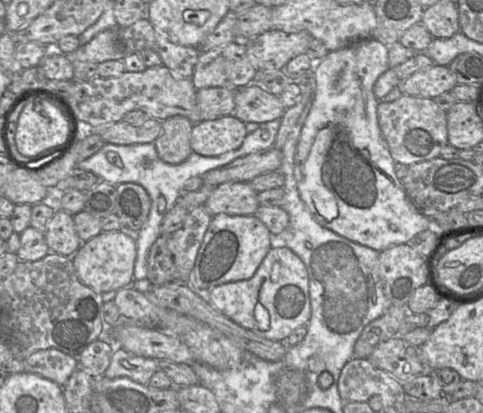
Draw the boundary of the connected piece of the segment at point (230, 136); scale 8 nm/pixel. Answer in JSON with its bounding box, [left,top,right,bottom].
[190,115,247,156]

